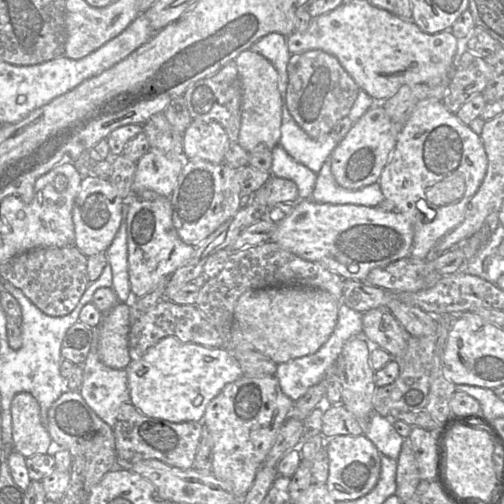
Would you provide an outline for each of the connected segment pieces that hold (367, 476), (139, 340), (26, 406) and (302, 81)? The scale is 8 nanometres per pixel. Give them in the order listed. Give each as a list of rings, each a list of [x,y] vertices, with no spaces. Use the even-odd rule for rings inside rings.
[[[364,434],[333,436],[326,439],[326,449],[329,461],[326,486],[336,502],[358,499],[375,487],[380,476],[381,454]]]
[[[168,299],[160,300],[146,312],[130,306],[130,331],[128,337],[129,355],[132,361],[139,360],[148,348],[167,336],[174,336],[182,342],[192,342],[207,348],[224,348],[224,340],[209,324],[194,305],[179,305]]]
[[[28,392],[16,394],[11,402],[11,416],[14,450],[25,458],[46,454],[52,439],[41,424],[37,400]]]
[[[321,50],[292,54],[287,76],[286,107],[295,123],[312,139],[329,134],[341,119],[347,117],[360,91],[337,58]]]

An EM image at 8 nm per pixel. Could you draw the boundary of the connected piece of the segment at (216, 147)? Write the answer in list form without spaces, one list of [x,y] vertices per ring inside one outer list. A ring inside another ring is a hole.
[[[192,120],[182,138],[184,161],[204,160],[214,164],[224,162],[230,141],[219,123]]]

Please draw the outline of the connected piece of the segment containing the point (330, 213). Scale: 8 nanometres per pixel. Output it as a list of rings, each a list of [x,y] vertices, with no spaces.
[[[311,199],[298,200],[291,214],[276,225],[276,231],[270,241],[302,259],[326,266],[344,280],[361,282],[365,281],[371,270],[409,256],[414,236],[410,220],[397,211],[384,212],[378,207],[353,204],[317,203]]]

